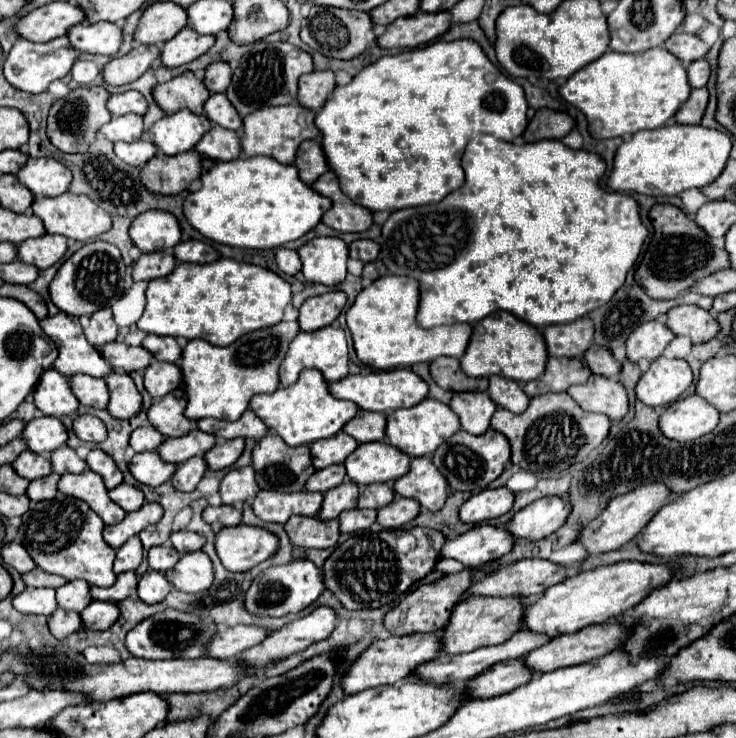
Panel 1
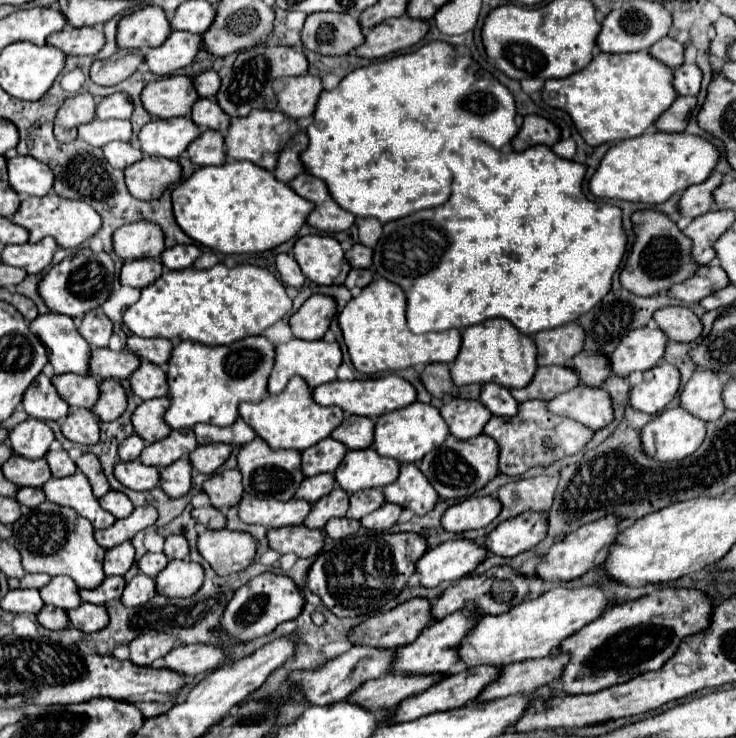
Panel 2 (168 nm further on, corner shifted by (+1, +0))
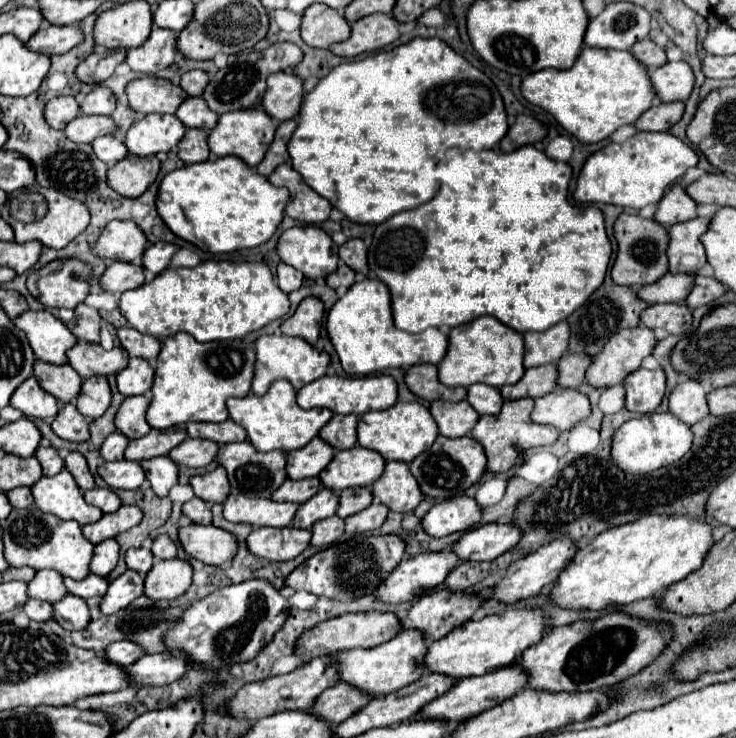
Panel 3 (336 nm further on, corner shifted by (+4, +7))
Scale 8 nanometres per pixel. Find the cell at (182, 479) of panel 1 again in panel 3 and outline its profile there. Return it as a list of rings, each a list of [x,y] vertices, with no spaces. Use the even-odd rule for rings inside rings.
[[[154,457],[140,463],[146,479],[152,483],[152,491],[158,497],[166,497],[172,485],[178,483],[178,467],[170,457]]]

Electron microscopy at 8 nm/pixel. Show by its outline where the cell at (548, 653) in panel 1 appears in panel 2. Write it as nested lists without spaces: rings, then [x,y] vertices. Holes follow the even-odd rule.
[[[551,652],[543,660],[523,660],[523,664],[507,664],[503,668],[499,680],[489,684],[481,692],[481,700],[495,700],[503,696],[511,696],[517,692],[531,692],[541,684],[551,684],[561,678],[565,664],[569,662],[569,654]]]

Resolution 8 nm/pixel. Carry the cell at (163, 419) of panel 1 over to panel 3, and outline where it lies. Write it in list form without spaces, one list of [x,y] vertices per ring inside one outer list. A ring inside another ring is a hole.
[[[146,395],[138,397],[126,397],[122,405],[118,407],[118,413],[114,417],[116,431],[130,439],[138,439],[150,431],[150,425],[146,423],[146,409],[150,405],[150,399]]]

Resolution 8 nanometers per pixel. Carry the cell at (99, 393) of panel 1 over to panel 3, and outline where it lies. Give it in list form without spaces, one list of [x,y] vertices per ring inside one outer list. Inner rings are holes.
[[[36,361],[34,377],[44,391],[48,391],[50,395],[54,395],[56,399],[60,399],[64,403],[74,401],[82,387],[80,375],[68,363],[52,365],[52,363],[44,363],[44,361]]]

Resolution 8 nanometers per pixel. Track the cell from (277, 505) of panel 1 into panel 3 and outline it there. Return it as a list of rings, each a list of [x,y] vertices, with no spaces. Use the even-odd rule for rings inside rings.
[[[230,493],[224,501],[224,519],[230,523],[246,523],[252,527],[288,527],[294,519],[296,503],[276,503],[272,499],[252,499]]]

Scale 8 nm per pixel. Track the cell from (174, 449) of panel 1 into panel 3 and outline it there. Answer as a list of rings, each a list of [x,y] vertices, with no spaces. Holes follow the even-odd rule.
[[[184,427],[182,429],[166,429],[166,431],[152,429],[148,435],[130,441],[124,457],[128,461],[142,461],[142,459],[168,455],[184,439],[186,439],[186,429]]]

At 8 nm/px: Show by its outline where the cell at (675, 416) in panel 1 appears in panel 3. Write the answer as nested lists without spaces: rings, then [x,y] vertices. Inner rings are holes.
[[[652,413],[626,421],[616,429],[612,439],[612,463],[624,473],[652,473],[660,467],[668,467],[688,453],[692,445],[692,431],[678,421],[672,413]]]

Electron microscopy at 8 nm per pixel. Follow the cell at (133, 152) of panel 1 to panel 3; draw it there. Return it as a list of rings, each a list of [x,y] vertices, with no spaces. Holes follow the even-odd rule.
[[[112,135],[96,137],[96,139],[92,141],[92,149],[94,149],[96,157],[100,157],[100,161],[104,161],[108,167],[110,167],[110,165],[116,165],[118,161],[122,161],[122,159],[128,155],[124,143],[118,141],[118,139],[114,139]]]

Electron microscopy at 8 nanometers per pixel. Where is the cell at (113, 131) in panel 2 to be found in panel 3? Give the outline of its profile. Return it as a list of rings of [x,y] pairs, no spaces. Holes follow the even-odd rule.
[[[78,115],[72,119],[64,133],[74,143],[92,143],[100,135],[108,135],[114,131],[114,121],[102,115]]]

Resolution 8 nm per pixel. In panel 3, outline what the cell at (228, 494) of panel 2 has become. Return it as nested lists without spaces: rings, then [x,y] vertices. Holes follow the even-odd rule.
[[[216,467],[212,473],[206,475],[190,477],[190,487],[194,489],[194,495],[206,503],[224,503],[230,493],[228,477],[222,467]]]

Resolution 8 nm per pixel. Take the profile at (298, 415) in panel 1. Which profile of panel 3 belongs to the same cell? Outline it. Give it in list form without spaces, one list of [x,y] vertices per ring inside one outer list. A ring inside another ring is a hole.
[[[274,381],[266,395],[248,395],[248,397],[234,397],[226,401],[230,419],[236,421],[240,427],[246,429],[250,443],[254,449],[266,453],[266,451],[296,451],[302,449],[306,443],[310,443],[318,431],[330,421],[332,413],[328,409],[302,409],[296,405],[296,391],[288,381]]]

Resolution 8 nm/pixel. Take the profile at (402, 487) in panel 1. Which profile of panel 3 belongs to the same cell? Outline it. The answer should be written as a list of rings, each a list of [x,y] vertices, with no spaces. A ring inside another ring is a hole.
[[[398,461],[386,463],[384,473],[380,475],[380,479],[376,479],[376,483],[372,483],[370,491],[374,497],[378,497],[382,505],[398,513],[414,511],[418,503],[424,499],[408,465]]]

